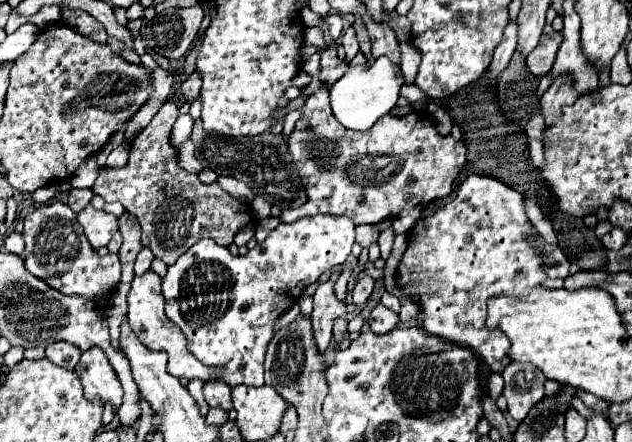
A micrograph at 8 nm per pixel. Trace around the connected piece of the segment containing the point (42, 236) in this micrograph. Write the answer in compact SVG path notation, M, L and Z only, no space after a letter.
M53 201L27 215L23 239L23 259L27 271L65 295L79 295L85 301L93 301L95 305L105 307L111 299L111 291L121 283L121 261L117 253L99 257L97 251L89 245L81 225L77 223L77 215L67 203Z

